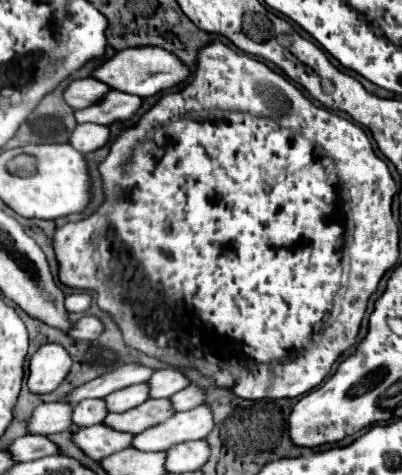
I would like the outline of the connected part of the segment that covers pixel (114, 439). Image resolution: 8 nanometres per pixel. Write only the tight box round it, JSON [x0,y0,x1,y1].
[74,425,134,459]

